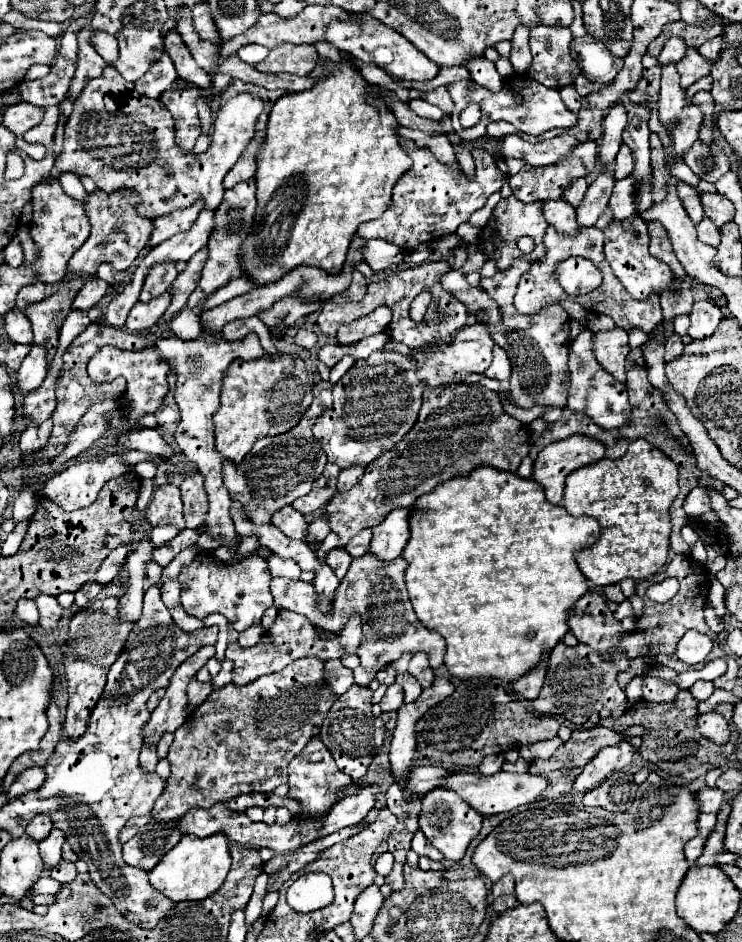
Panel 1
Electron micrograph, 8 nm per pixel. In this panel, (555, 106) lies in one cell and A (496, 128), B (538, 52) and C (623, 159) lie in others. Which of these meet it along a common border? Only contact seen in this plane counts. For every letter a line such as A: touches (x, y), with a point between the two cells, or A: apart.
A: touches (503, 121)
B: touches (540, 83)
C: apart

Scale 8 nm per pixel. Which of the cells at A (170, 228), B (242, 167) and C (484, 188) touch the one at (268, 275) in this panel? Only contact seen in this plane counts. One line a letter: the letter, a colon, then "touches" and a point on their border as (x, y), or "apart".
A: apart
B: touches (257, 154)
C: touches (393, 186)

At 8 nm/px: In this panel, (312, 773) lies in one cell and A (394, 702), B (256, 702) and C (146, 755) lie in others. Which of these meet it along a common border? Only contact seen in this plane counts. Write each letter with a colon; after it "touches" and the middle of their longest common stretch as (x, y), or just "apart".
A: apart
B: touches (296, 755)
C: apart

